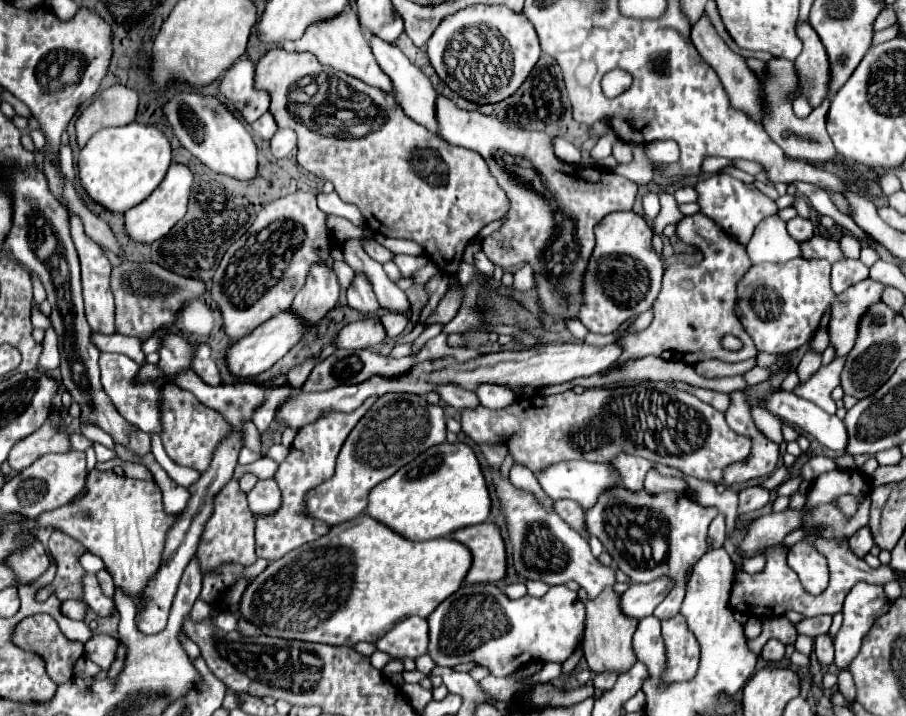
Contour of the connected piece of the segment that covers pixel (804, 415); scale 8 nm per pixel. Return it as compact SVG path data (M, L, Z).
M772 391L764 395L762 403L770 409L770 413L778 415L794 427L800 427L804 433L812 435L832 451L846 449L844 423L836 415L828 415L820 407L816 407L812 401L796 397L794 393Z

